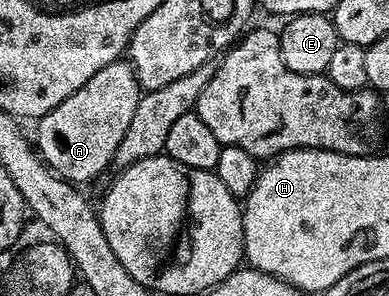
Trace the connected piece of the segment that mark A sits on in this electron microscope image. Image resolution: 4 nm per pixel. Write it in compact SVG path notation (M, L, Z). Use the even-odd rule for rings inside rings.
M118 59L107 63L103 71L95 71L95 75L91 75L91 79L87 79L87 83L83 83L83 87L75 91L75 95L63 99L59 107L55 107L36 122L35 148L42 162L61 180L78 187L84 186L84 181L95 180L105 168L114 164L113 156L119 148L119 143L123 143L123 135L127 135L127 127L131 127L131 118L135 116L135 107L139 107L142 92L133 66L128 60Z

